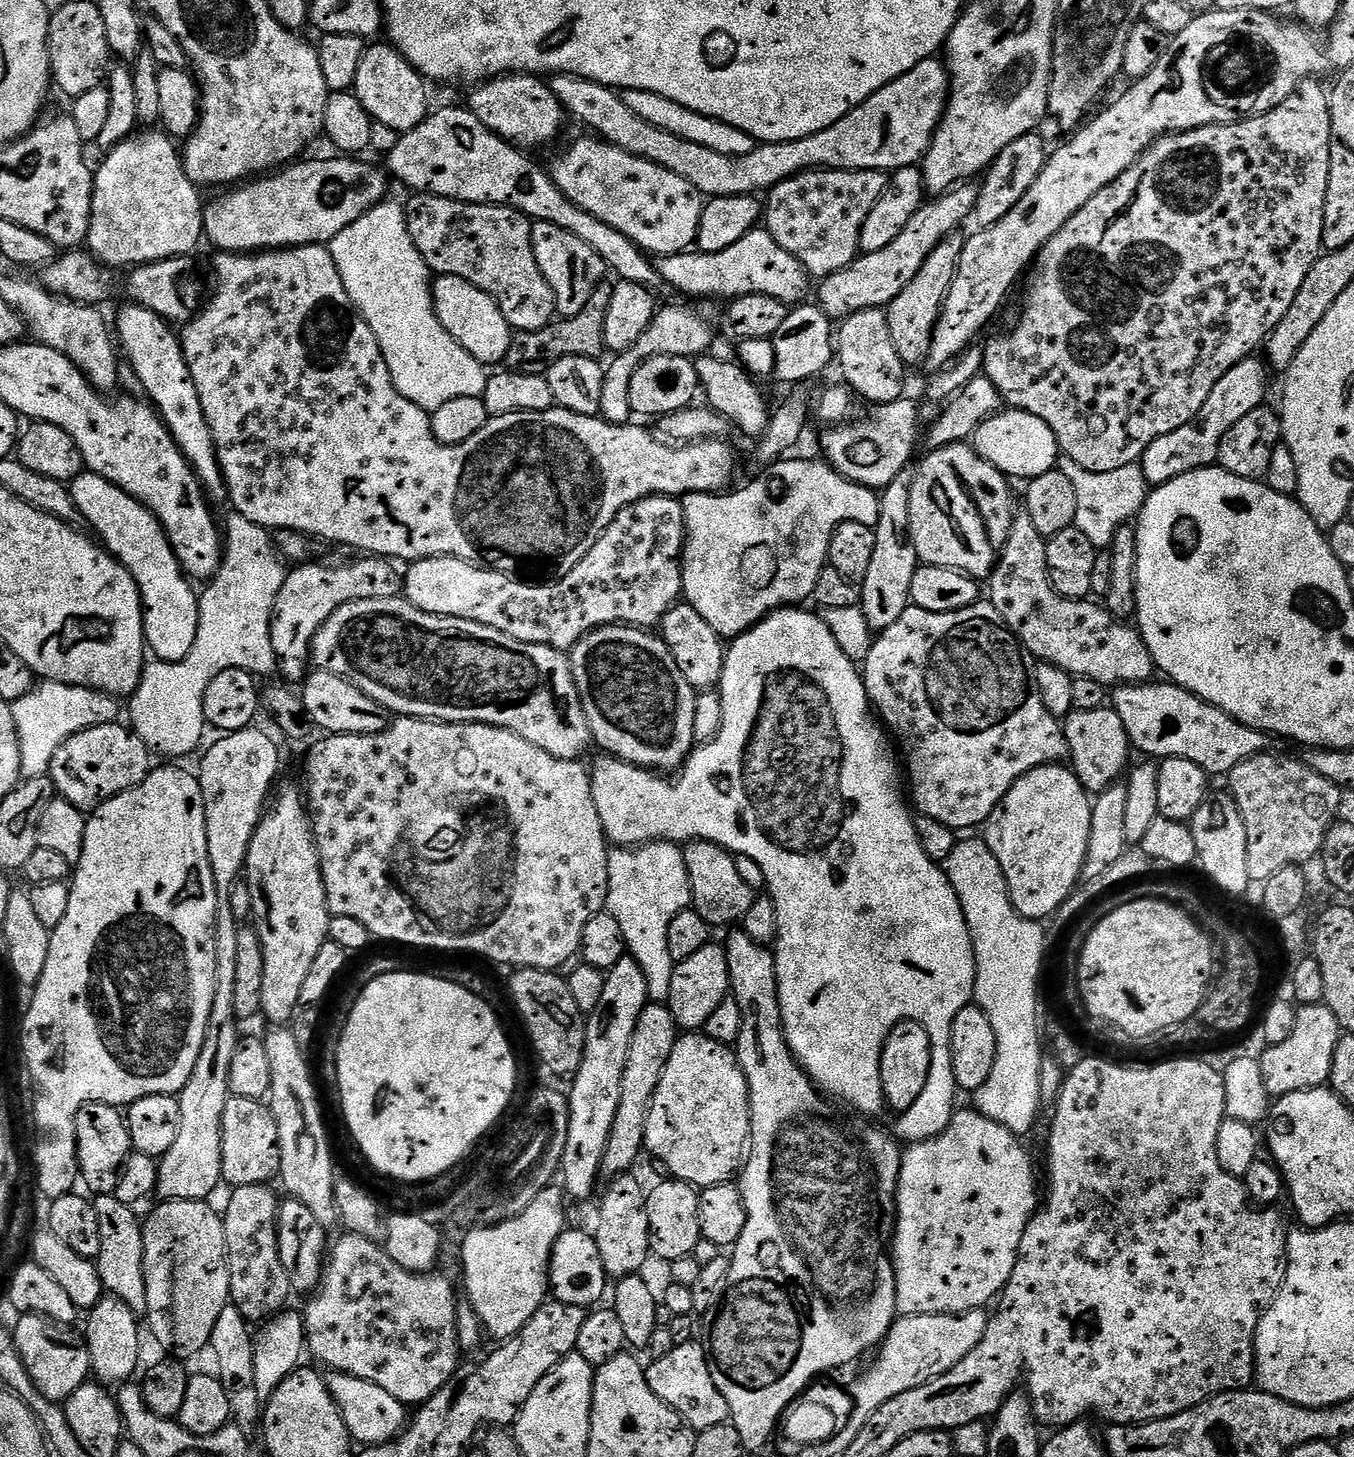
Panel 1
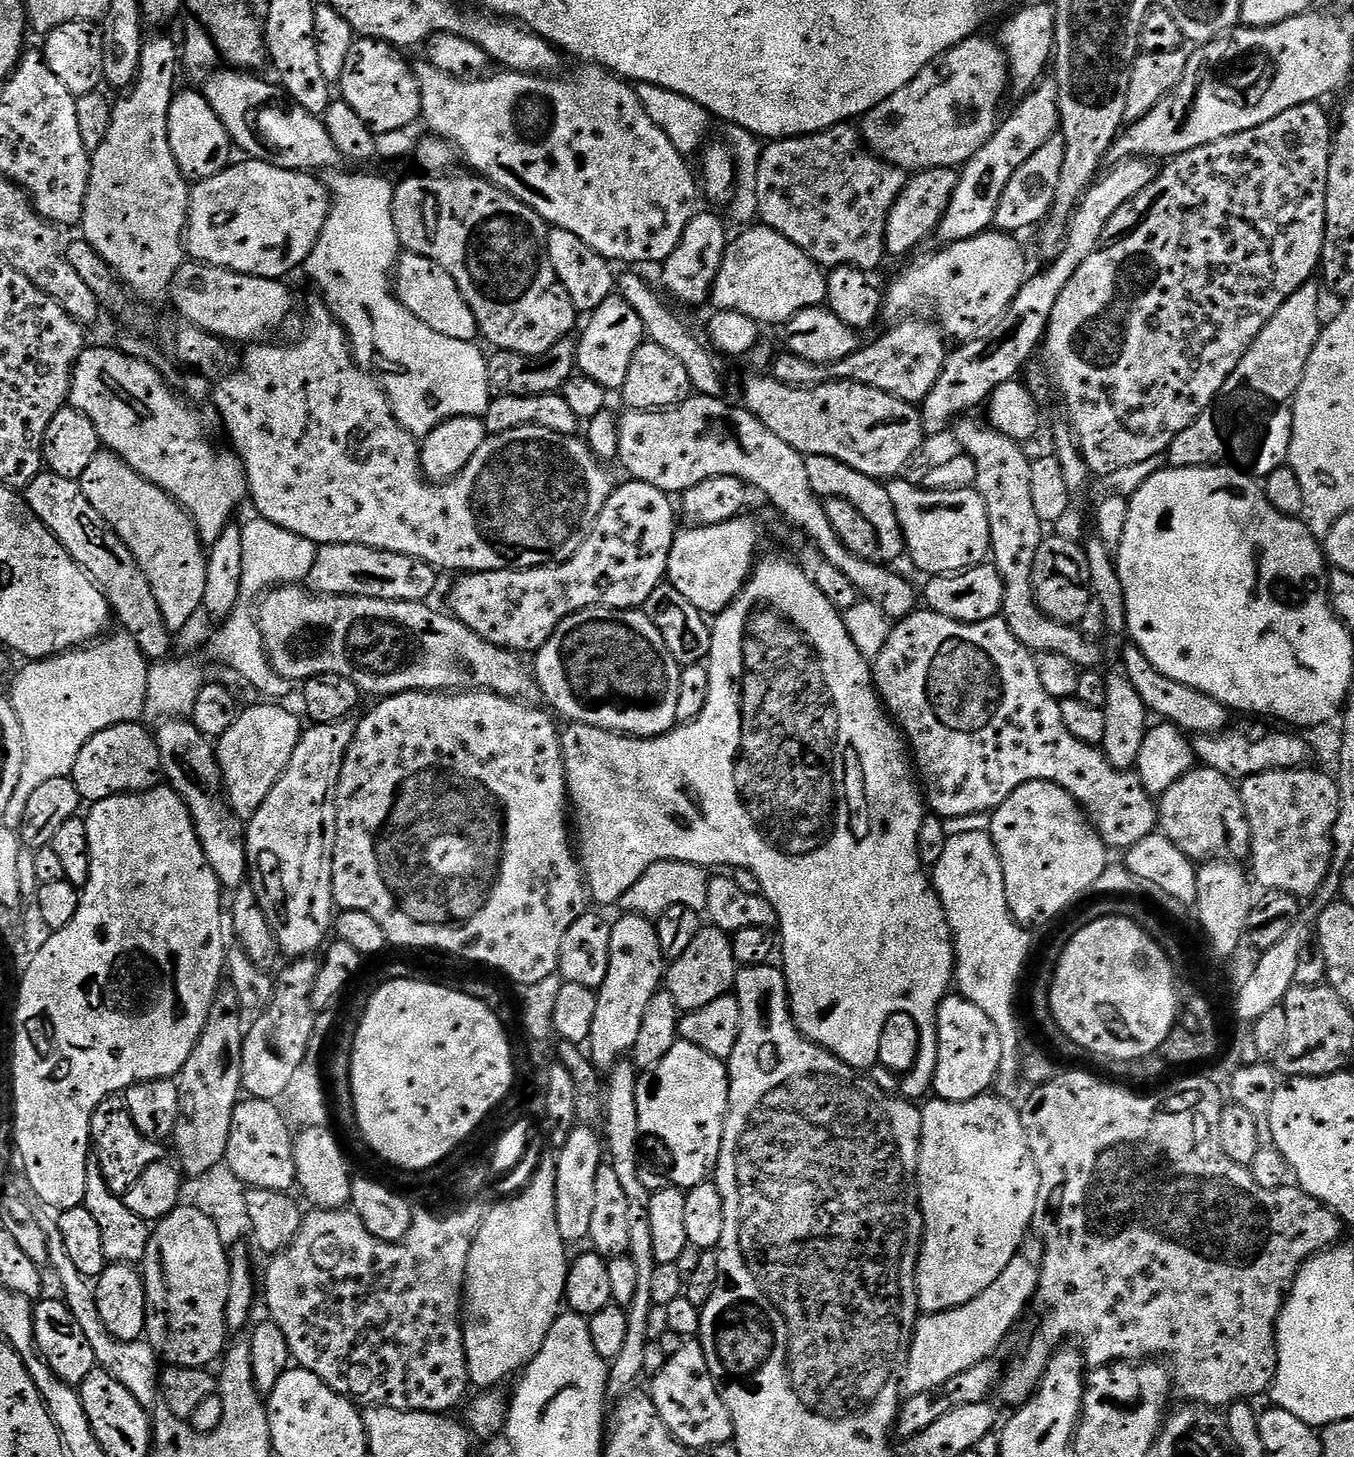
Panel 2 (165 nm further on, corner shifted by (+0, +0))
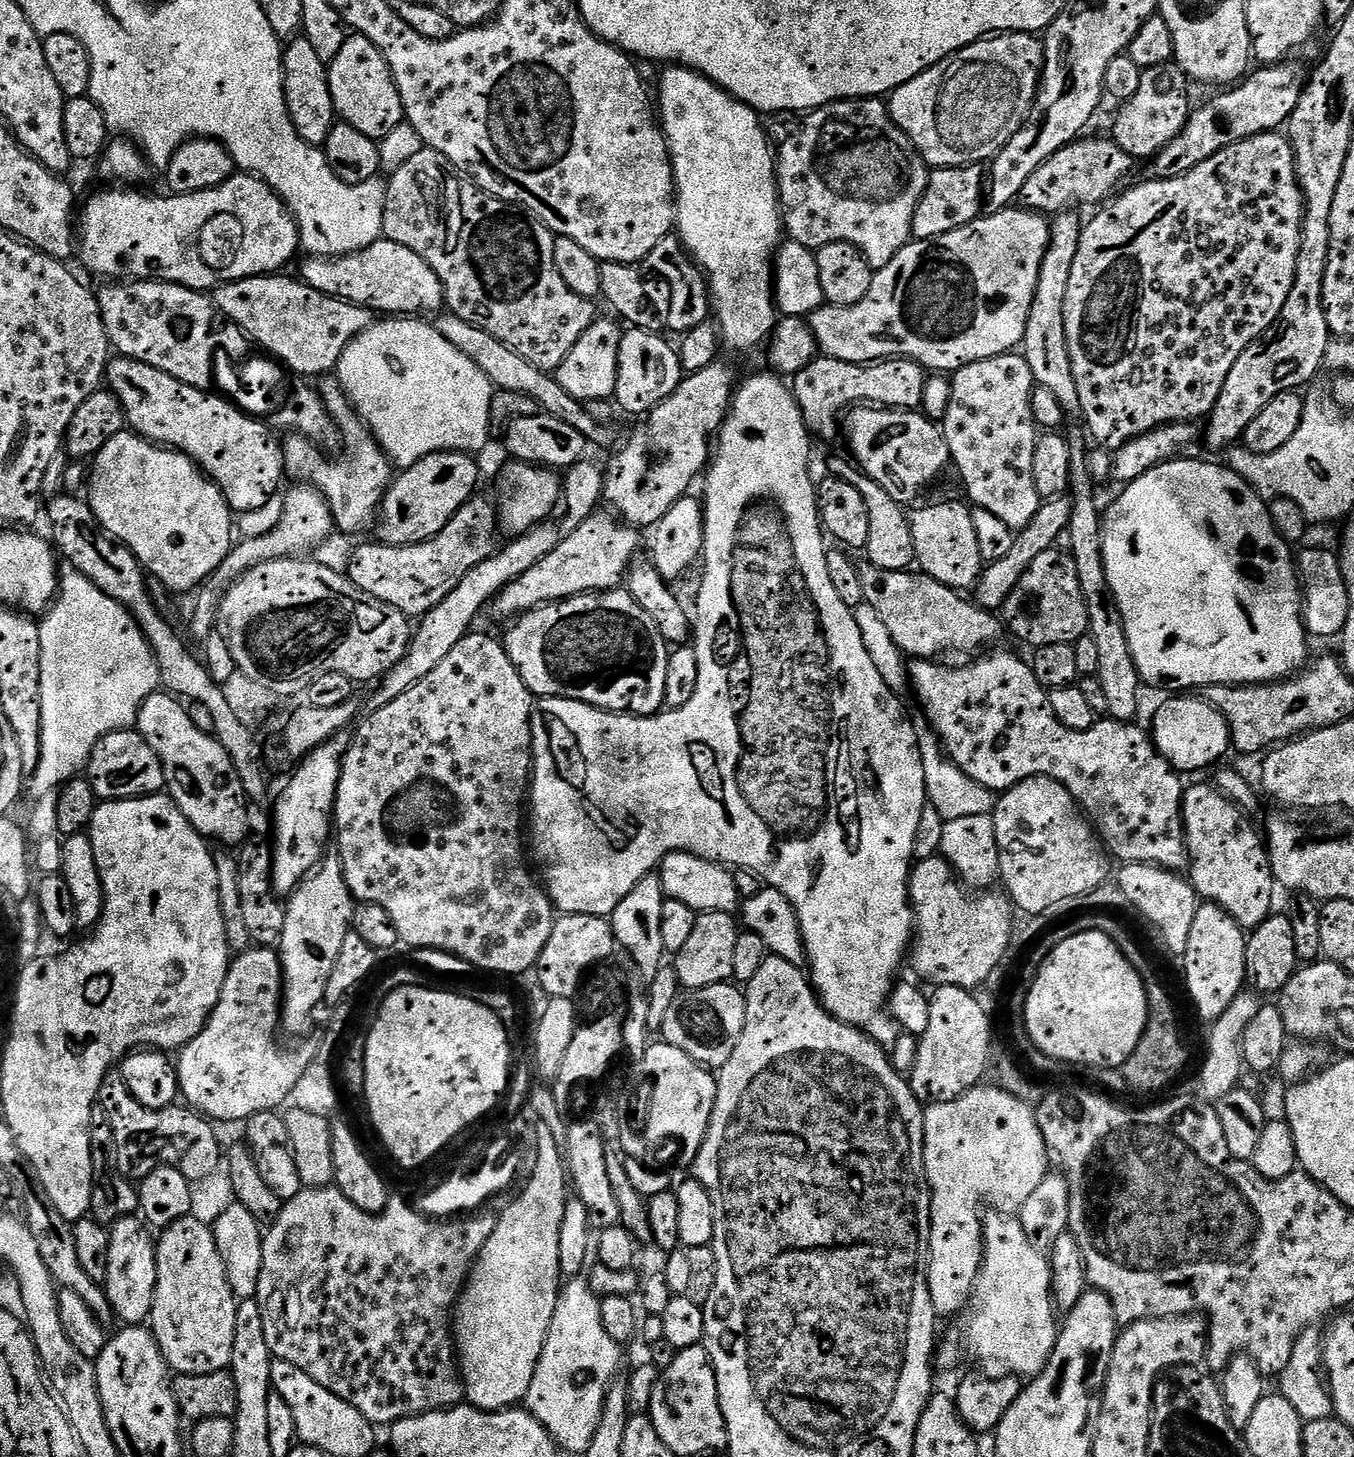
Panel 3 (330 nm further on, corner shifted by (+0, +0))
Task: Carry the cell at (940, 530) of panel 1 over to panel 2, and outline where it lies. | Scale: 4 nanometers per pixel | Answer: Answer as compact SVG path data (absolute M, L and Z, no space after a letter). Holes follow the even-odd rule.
M905 478L887 481L890 502L898 514L898 522L904 531L907 555L924 571L924 574L943 576L964 572L975 564L989 559L990 522L986 514L986 502L982 502L975 487L956 490L930 490L919 483L911 484Z

